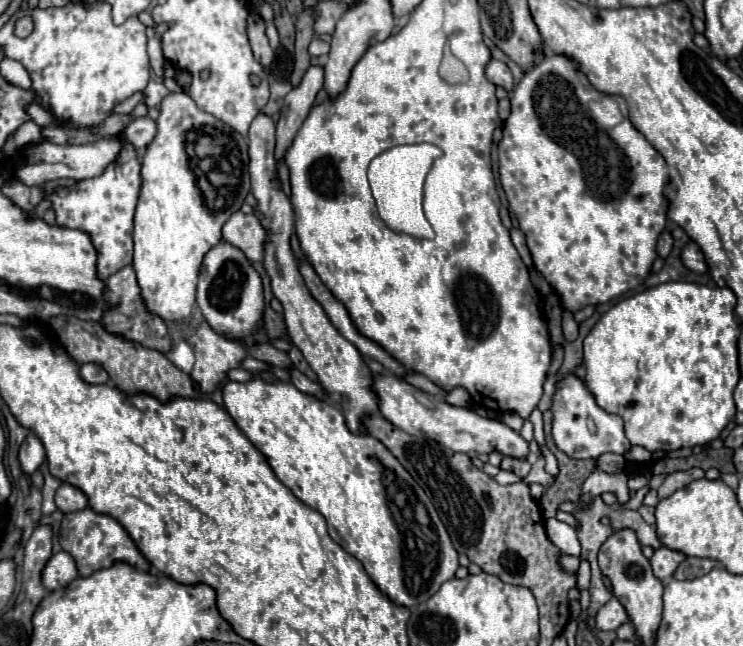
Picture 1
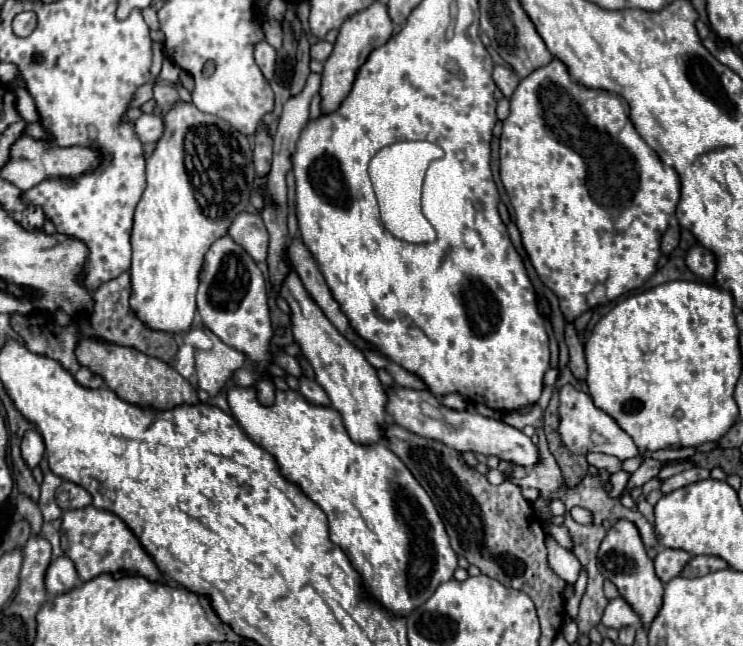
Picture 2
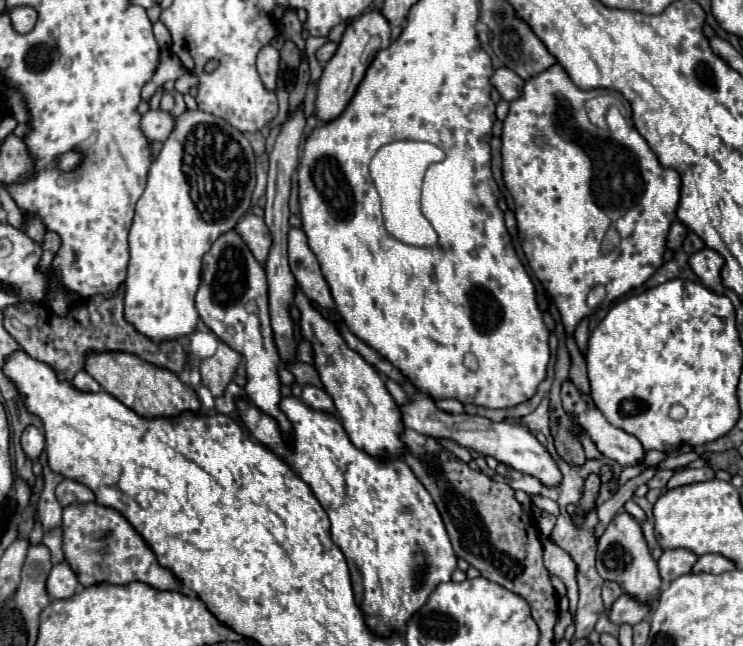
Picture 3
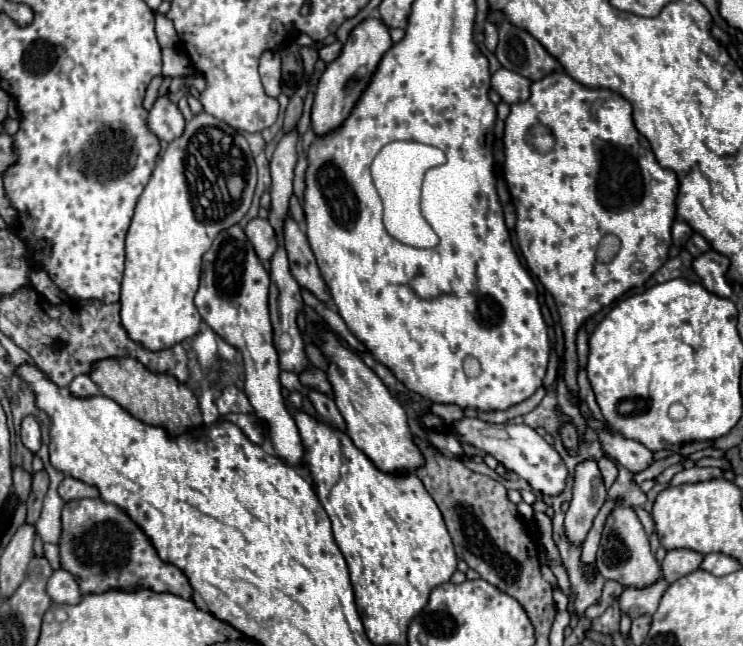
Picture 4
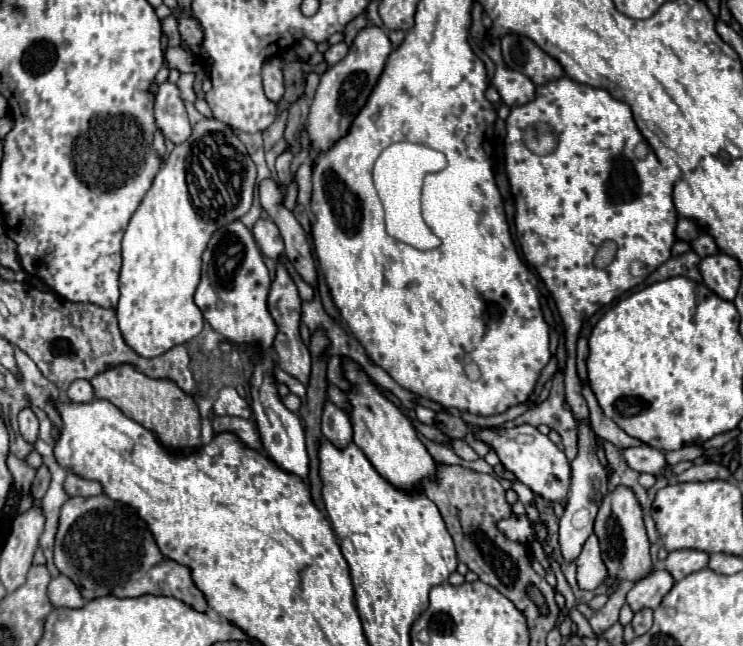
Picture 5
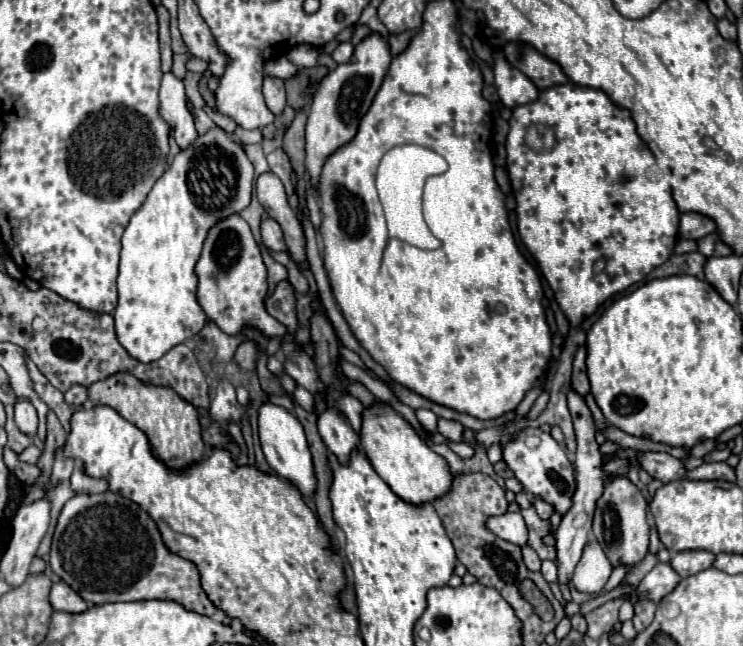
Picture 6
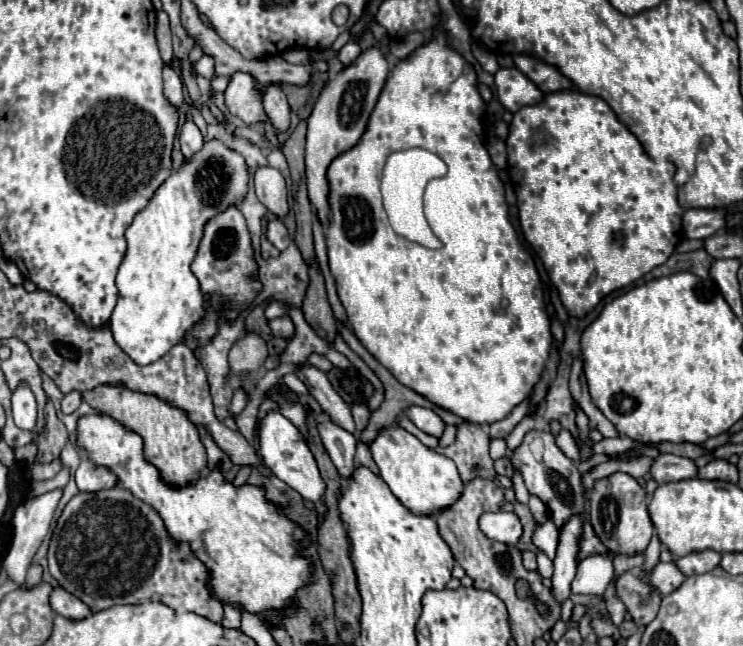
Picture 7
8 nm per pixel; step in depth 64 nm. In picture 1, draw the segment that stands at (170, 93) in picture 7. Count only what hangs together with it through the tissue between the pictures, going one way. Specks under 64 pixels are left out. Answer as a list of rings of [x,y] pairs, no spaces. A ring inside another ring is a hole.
[[[148,116],[136,118],[130,126],[126,126],[122,130],[122,136],[126,142],[132,142],[136,148],[148,146],[156,136],[156,120],[148,118]]]

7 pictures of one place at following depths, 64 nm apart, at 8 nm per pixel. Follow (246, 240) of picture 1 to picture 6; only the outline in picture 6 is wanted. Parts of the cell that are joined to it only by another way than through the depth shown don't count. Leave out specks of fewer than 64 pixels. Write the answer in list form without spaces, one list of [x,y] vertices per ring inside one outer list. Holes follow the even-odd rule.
[[[268,218],[262,222],[262,242],[270,250],[286,250],[284,234],[282,234],[282,228],[276,220]]]

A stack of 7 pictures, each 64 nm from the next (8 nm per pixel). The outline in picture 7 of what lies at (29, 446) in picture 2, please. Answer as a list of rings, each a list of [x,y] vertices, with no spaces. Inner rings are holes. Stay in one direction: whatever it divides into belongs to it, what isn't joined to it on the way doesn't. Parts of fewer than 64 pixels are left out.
[[[20,382],[12,392],[14,422],[22,430],[34,430],[36,426],[36,400],[26,382]]]

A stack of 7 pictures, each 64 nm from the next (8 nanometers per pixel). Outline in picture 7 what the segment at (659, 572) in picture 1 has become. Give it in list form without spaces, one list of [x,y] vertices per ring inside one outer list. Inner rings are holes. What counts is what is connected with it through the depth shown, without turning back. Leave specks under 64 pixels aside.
[[[704,550],[704,552],[692,552],[688,556],[676,558],[678,568],[684,572],[684,576],[694,576],[694,574],[706,574],[714,570],[720,564],[720,552],[714,550]]]

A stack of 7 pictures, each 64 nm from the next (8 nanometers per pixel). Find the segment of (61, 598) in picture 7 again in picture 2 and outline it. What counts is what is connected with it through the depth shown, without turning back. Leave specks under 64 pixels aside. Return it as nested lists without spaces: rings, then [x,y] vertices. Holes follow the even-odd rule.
[[[60,556],[58,560],[54,560],[50,564],[50,568],[46,572],[46,590],[48,590],[48,594],[52,594],[52,596],[66,594],[76,584],[78,584],[76,568],[74,568],[74,564],[68,556]]]

